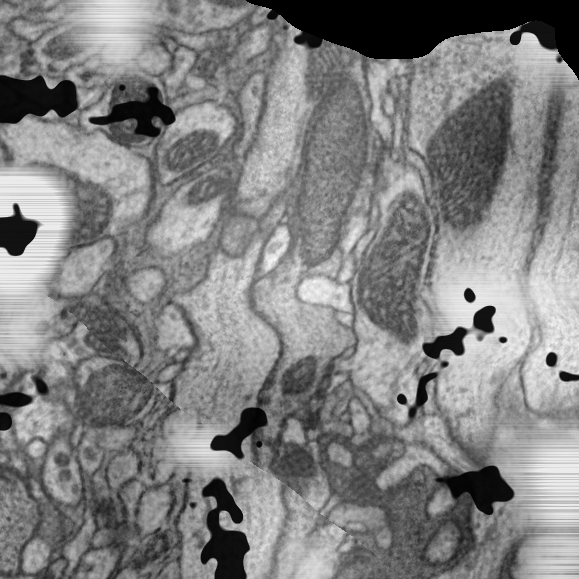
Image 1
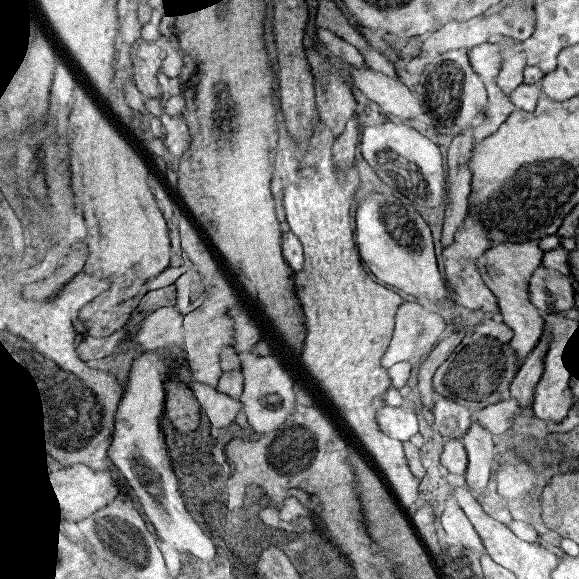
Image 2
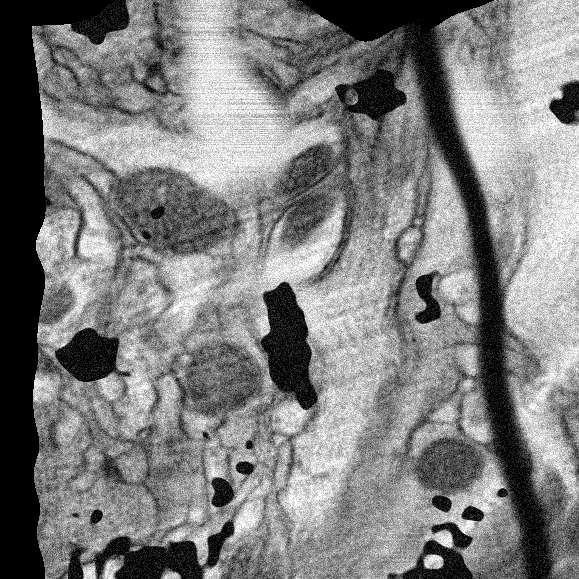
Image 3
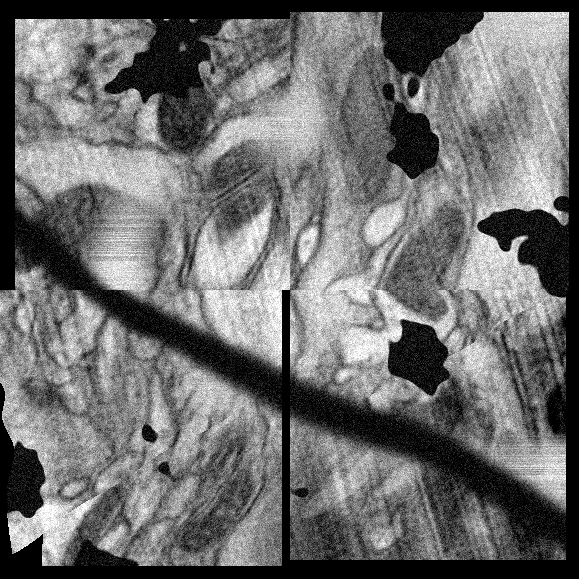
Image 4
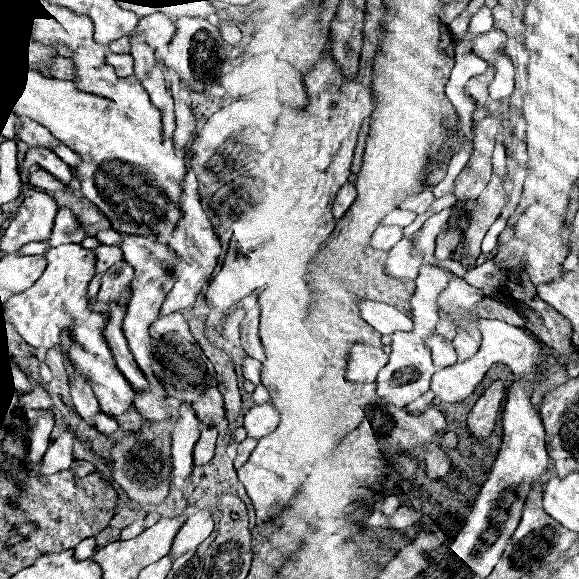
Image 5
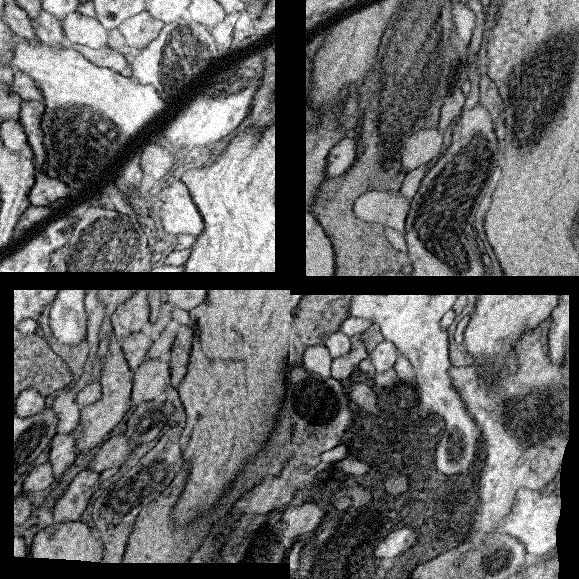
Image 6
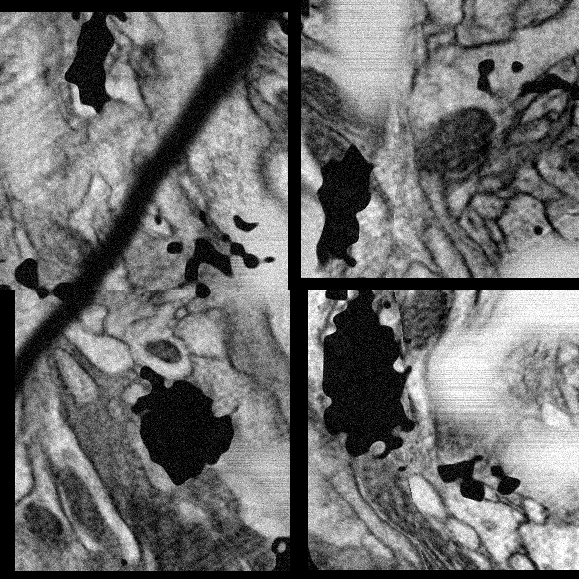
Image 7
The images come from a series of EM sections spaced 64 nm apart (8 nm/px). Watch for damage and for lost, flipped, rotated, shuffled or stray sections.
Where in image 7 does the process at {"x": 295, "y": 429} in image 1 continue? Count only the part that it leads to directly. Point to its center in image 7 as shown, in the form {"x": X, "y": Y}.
{"x": 206, "y": 333}

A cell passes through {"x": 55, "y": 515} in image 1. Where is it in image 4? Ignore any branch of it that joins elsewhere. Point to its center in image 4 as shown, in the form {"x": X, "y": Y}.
{"x": 75, "y": 487}

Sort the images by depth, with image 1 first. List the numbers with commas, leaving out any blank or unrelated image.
1, 6, 4, 3, 2, 5, 7

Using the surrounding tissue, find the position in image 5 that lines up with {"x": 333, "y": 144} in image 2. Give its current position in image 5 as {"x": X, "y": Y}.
{"x": 309, "y": 96}

